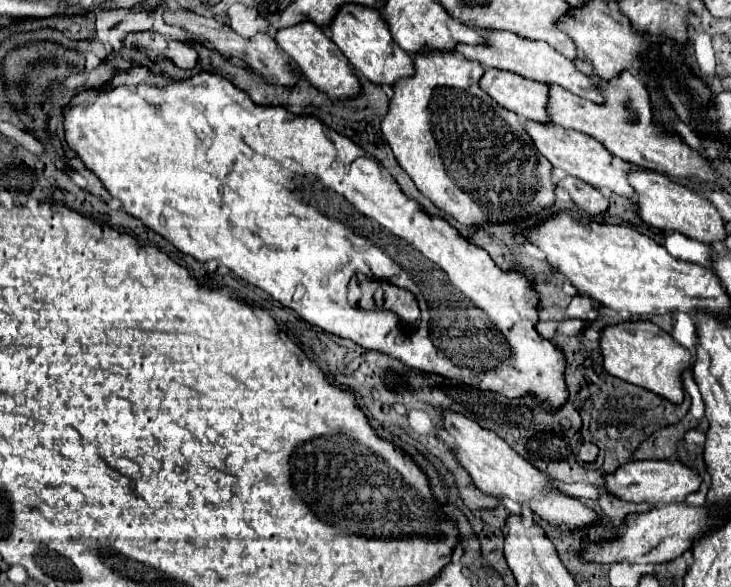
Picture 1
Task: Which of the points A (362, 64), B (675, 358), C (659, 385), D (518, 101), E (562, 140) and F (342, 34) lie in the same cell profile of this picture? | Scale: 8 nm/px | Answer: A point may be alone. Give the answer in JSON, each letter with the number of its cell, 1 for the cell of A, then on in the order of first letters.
{"A":1,"B":2,"C":2,"D":3,"E":4,"F":1}

